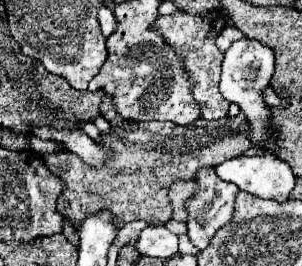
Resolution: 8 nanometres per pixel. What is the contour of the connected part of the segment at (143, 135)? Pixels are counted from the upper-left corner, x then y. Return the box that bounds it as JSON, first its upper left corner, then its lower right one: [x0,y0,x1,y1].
[44,113,254,231]

